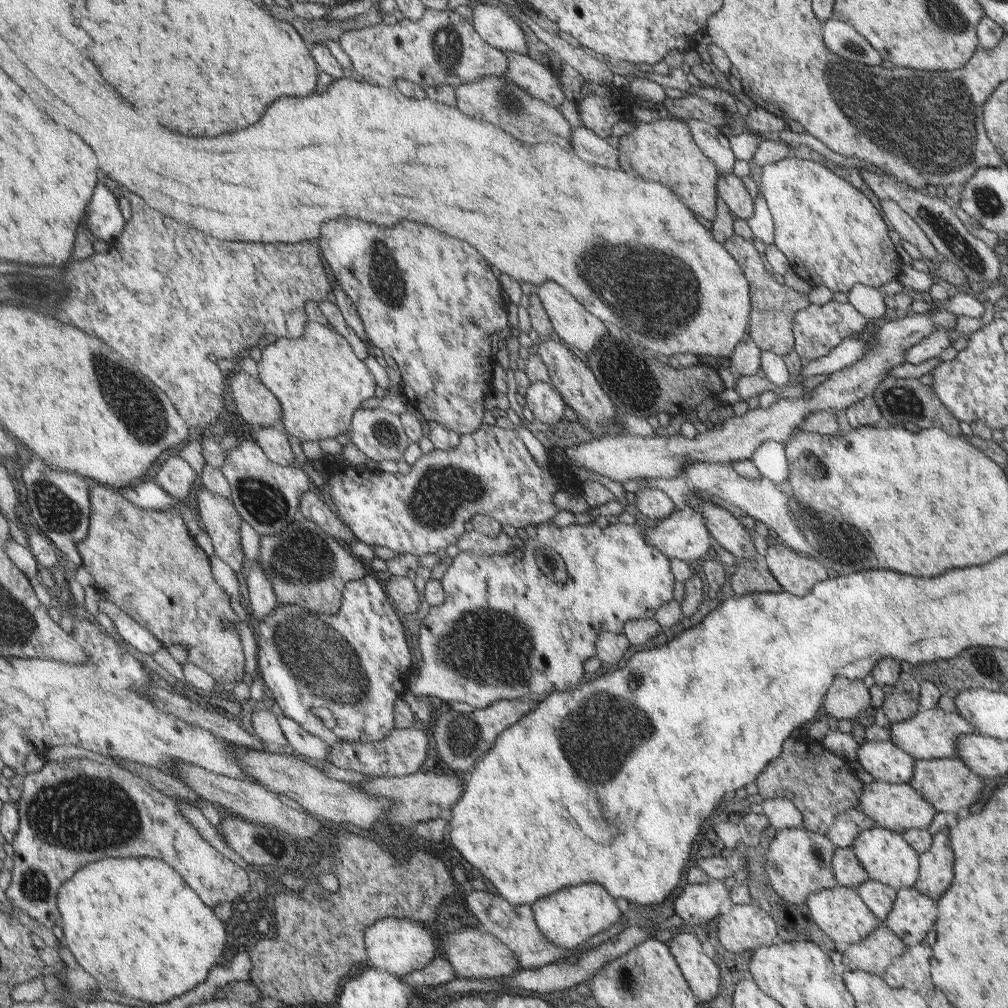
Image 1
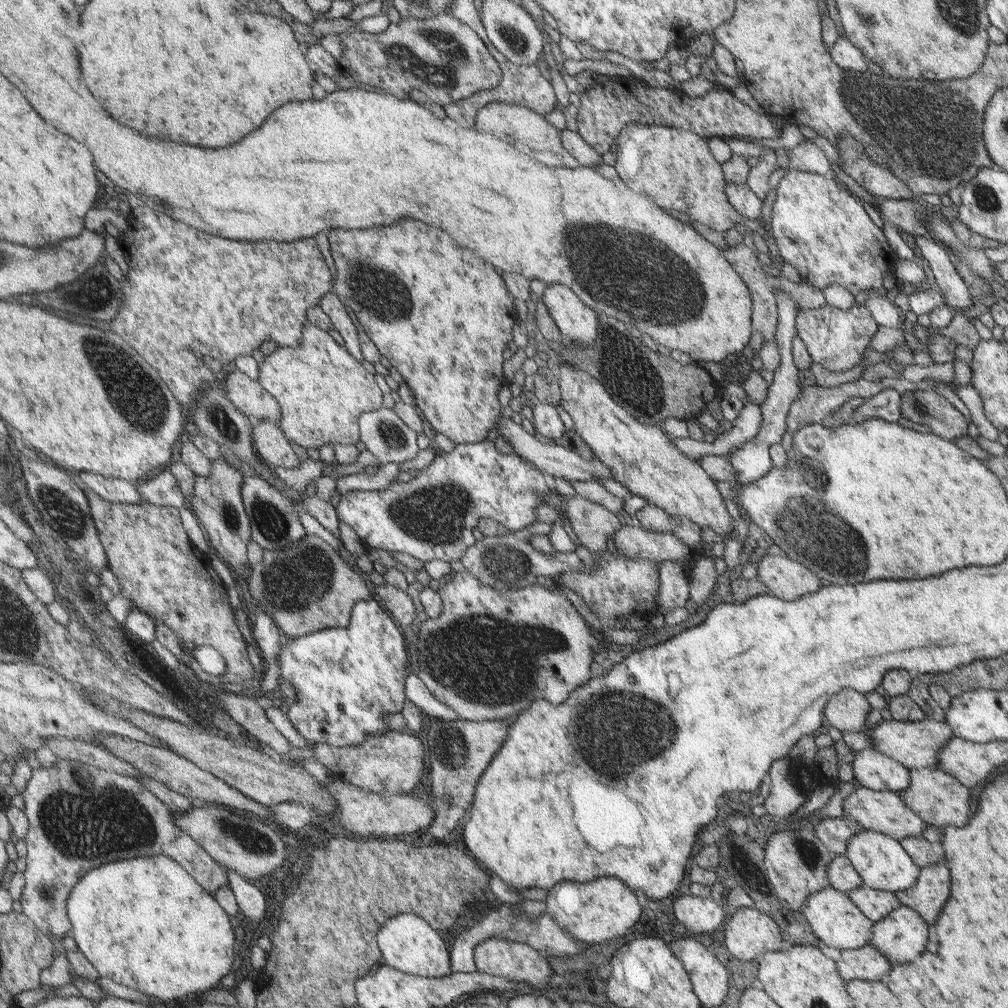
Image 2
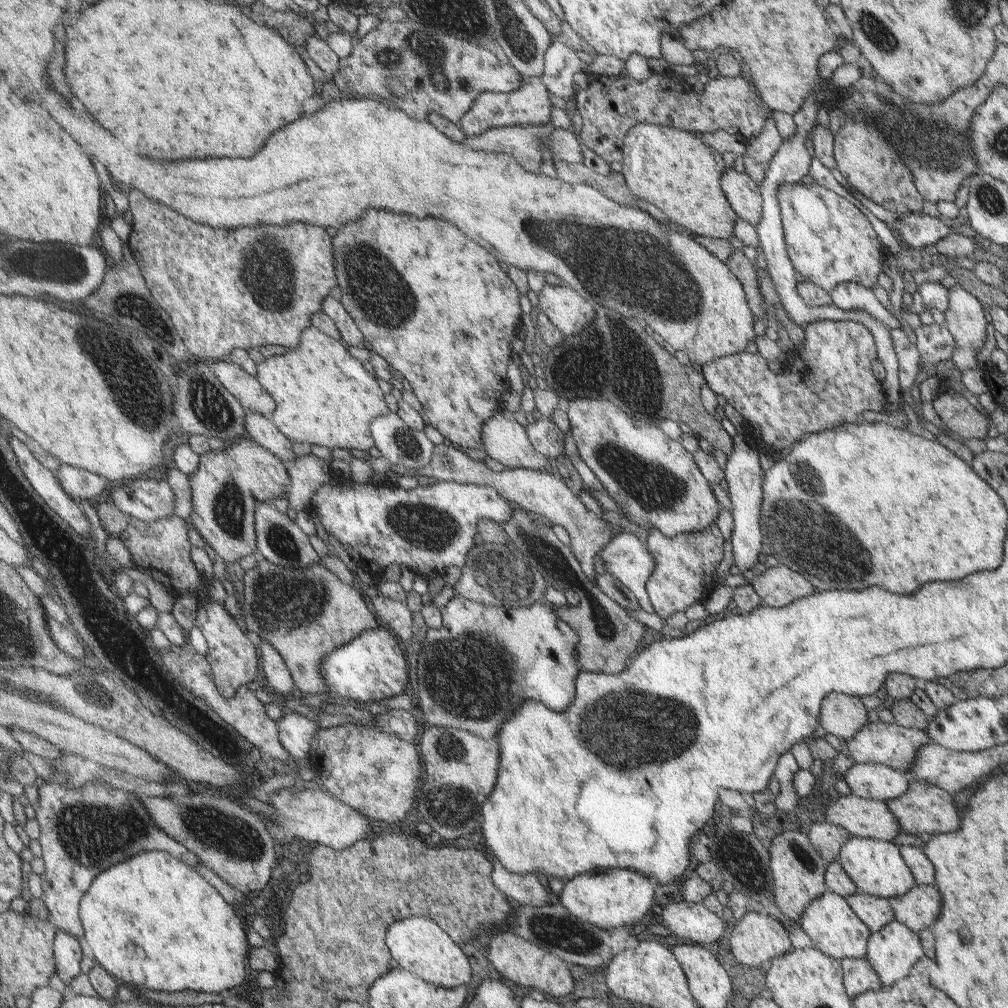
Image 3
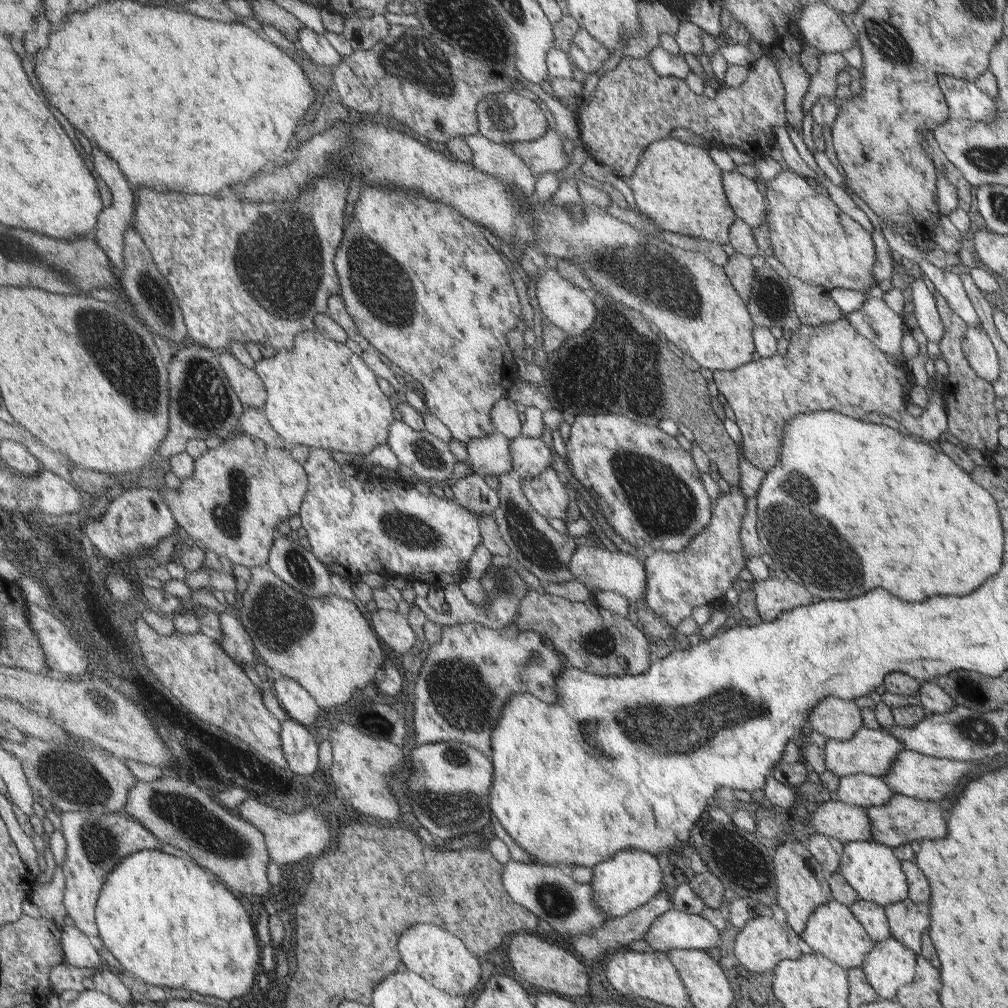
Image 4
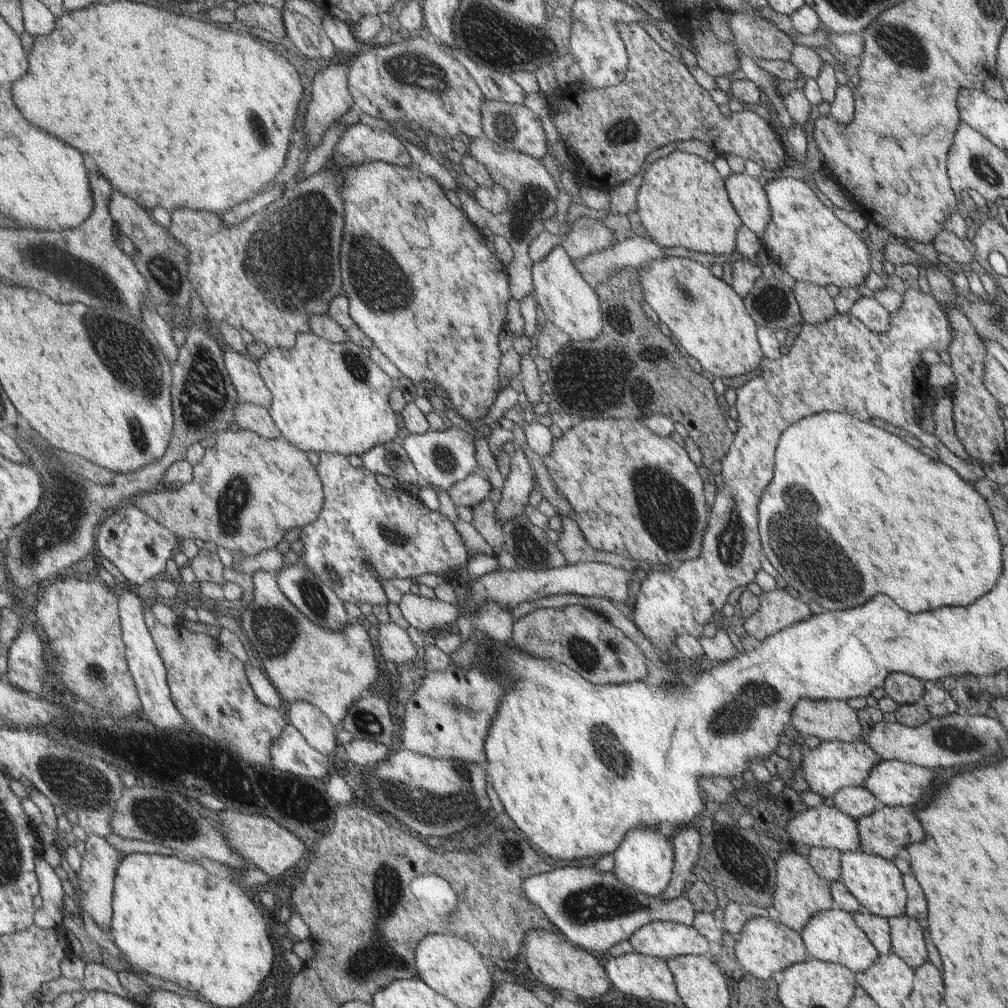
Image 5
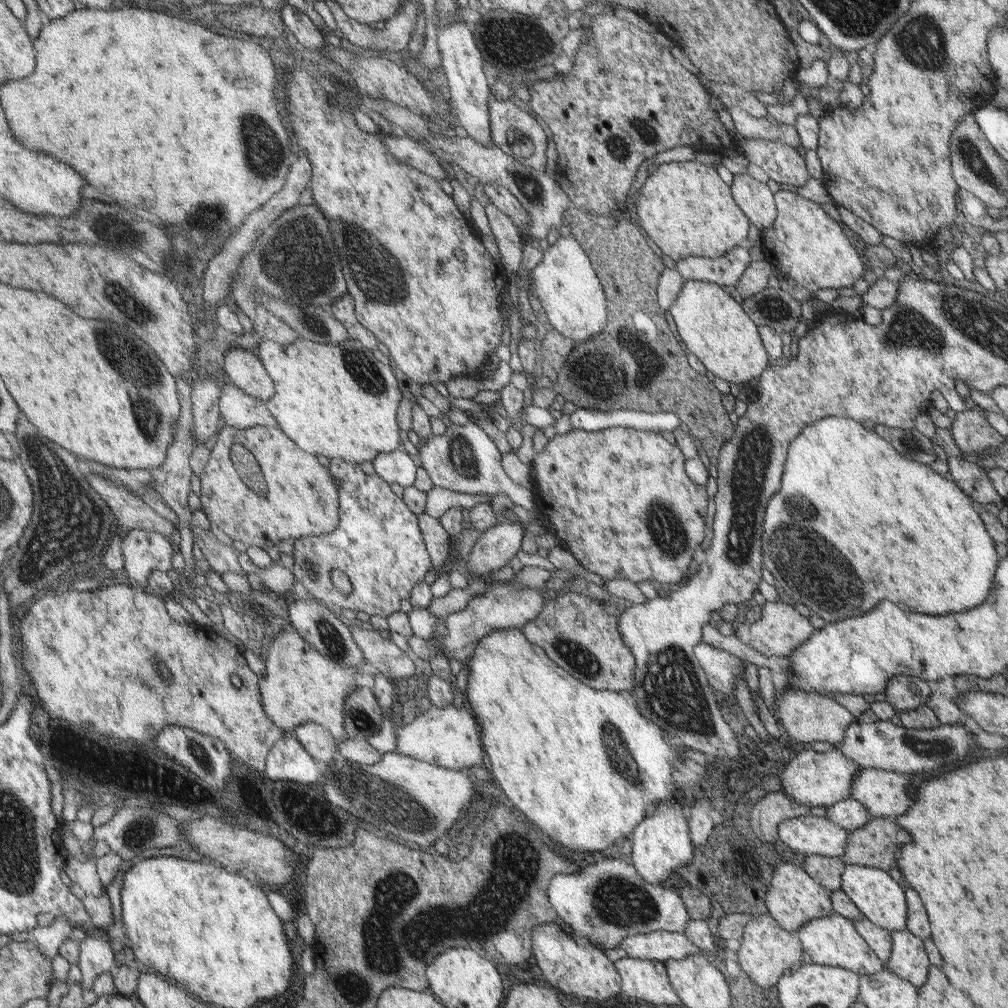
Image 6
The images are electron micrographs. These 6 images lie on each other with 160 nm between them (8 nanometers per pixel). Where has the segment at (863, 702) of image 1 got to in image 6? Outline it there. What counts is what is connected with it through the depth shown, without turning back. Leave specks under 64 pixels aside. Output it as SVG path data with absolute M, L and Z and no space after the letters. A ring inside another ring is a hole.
M787 686L776 691L774 706L772 705L770 712L779 726L783 728L787 739L793 738L803 744L807 742L813 744L817 741L829 742L835 746L842 742L850 724L853 723L853 715L839 706L831 696Z

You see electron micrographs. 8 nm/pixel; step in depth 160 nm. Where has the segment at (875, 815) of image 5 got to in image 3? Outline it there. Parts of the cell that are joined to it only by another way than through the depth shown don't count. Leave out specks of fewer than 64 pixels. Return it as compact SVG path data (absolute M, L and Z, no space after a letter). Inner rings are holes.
M909 780L907 791L899 799L889 800L886 804L890 812L898 820L899 829L906 834L936 835L935 832L953 832L959 826L963 808L959 808L959 800L937 785L921 780Z

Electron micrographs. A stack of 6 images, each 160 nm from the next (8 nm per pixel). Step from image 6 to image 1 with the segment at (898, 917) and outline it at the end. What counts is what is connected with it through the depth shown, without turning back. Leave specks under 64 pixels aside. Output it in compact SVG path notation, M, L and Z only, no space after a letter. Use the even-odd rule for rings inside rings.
M873 826L859 834L851 849L872 881L889 885L895 892L915 886L918 880L920 856L903 840L901 834Z

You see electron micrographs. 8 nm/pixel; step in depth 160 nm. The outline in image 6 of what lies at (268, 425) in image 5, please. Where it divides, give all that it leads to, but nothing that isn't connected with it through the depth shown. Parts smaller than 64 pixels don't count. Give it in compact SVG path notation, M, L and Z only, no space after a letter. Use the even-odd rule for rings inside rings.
M225 380L222 386L220 409L223 425L230 427L249 428L278 424L265 401L247 394L229 380Z

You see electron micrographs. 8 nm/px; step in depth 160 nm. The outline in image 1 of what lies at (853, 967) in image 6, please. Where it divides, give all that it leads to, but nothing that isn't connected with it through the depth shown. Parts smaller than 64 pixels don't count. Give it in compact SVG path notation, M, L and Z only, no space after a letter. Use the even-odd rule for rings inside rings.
M836 884L833 888L811 894L805 903L813 922L839 948L847 947L865 939L880 923L865 904L861 902L861 899L857 896L856 887L845 888Z

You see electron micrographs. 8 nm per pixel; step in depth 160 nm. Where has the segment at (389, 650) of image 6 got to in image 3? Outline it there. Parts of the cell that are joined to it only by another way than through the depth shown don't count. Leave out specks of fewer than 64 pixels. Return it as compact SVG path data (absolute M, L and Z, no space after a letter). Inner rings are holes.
M377 596L372 600L372 608L375 608L379 624L385 625L391 632L395 632L395 636L399 636L399 640L409 640L414 634L411 612L405 603Z

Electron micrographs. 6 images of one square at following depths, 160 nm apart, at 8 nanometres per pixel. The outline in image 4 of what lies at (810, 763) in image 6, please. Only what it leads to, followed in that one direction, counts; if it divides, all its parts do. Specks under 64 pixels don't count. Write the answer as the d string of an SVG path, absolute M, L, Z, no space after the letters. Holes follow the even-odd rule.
M858 728L857 734L846 741L826 739L823 748L823 762L825 768L835 775L838 780L849 775L869 775L872 777L885 776L886 770L893 762L896 754L901 750L902 744L898 738L892 737L883 728L877 730Z

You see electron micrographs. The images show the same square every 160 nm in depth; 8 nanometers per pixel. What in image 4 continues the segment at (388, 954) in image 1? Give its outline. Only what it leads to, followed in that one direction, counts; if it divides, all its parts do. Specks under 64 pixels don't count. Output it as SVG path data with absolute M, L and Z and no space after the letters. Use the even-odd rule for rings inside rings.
M417 923L402 932L397 946L404 968L422 976L435 988L455 996L463 996L475 990L479 982L479 964L461 944L461 938L457 940L453 934L449 934L449 930L445 932L441 927L431 926L431 923Z

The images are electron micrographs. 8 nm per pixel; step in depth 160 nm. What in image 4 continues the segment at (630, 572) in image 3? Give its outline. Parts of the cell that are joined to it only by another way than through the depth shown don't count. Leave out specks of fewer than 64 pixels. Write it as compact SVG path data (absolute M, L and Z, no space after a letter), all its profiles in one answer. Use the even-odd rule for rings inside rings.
M578 546L569 559L569 572L573 579L593 590L617 592L631 602L643 601L645 592L645 575L642 554L632 550L606 550L605 547Z

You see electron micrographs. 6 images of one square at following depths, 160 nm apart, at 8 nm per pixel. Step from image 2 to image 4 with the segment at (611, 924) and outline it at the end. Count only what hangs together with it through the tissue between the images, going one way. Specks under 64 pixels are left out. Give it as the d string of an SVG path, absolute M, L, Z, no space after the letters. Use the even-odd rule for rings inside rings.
M627 850L619 852L613 860L597 863L592 868L592 901L603 911L607 918L626 915L634 908L641 907L661 890L661 870L655 860L655 855L642 850Z

